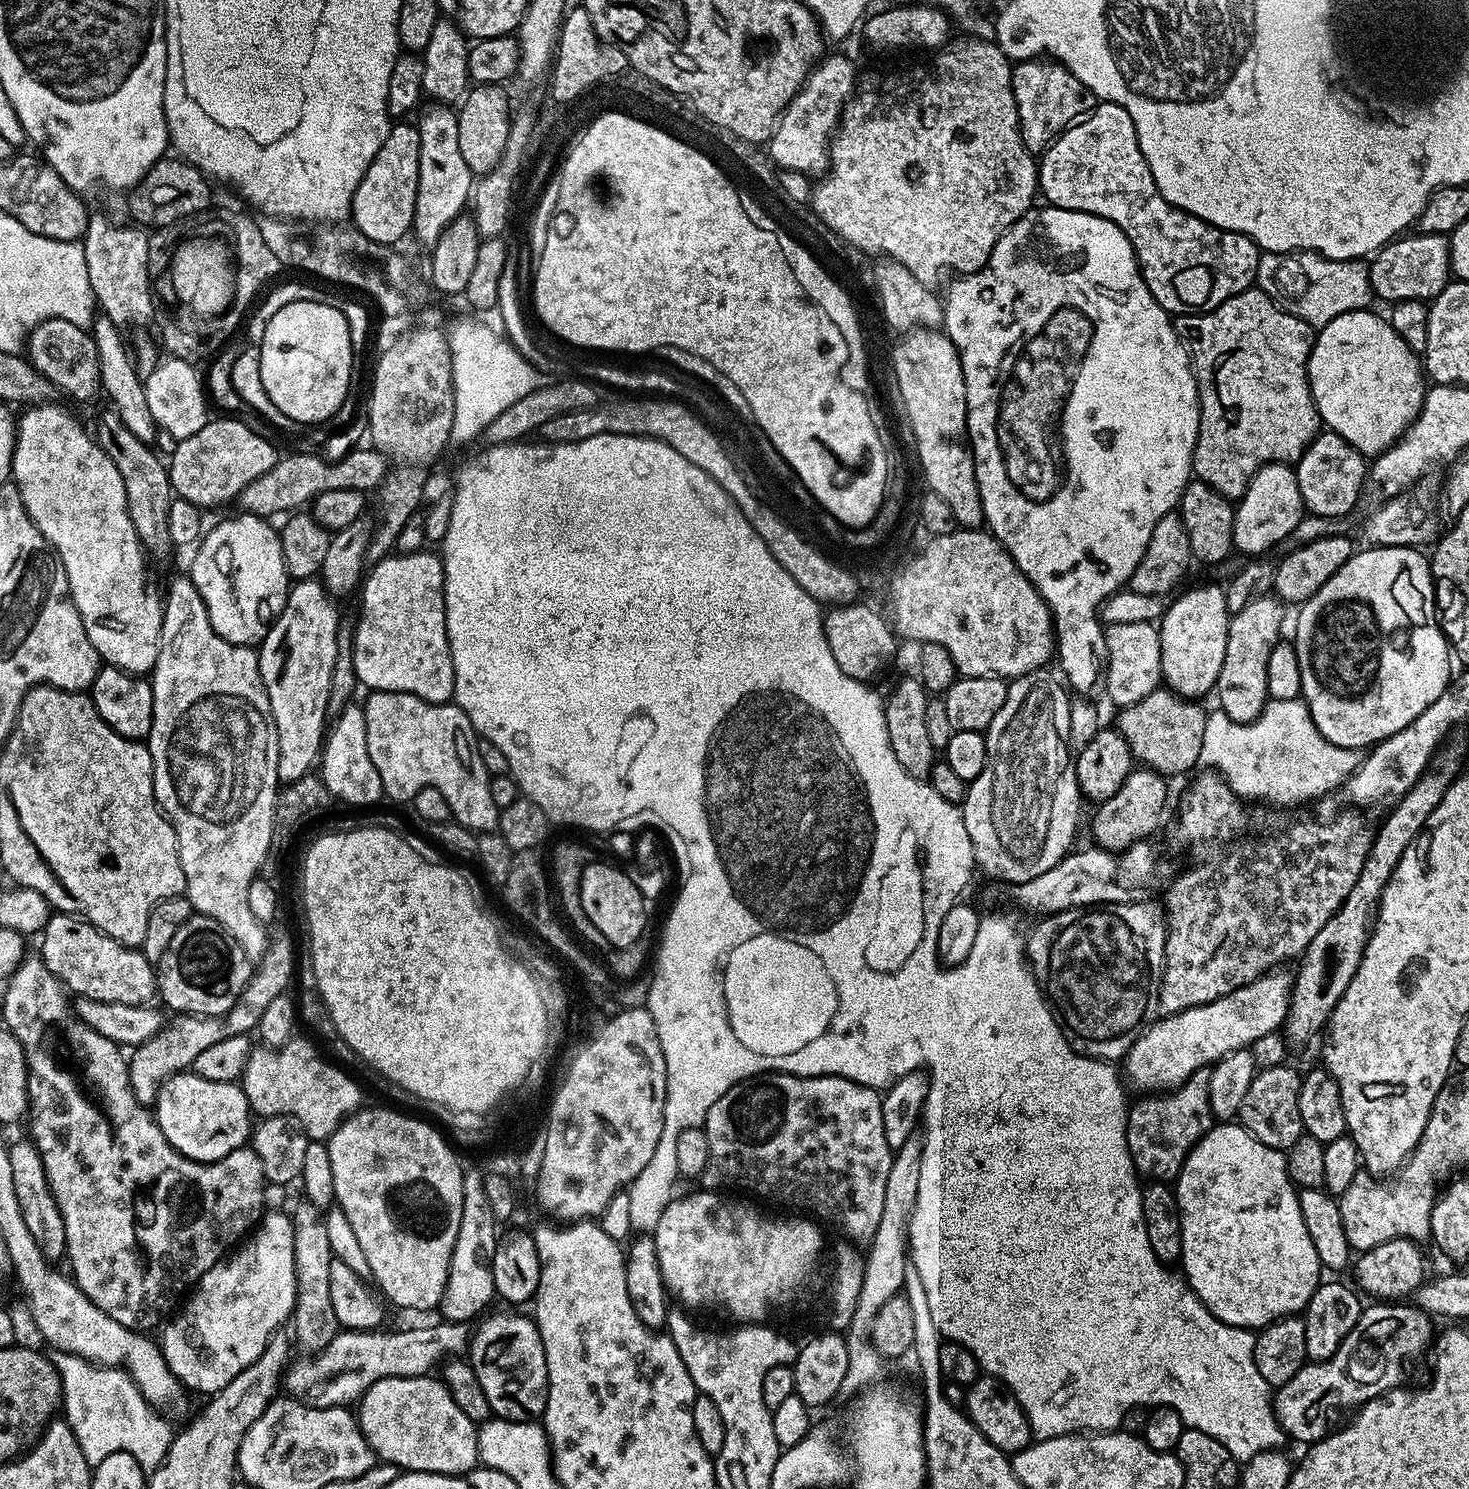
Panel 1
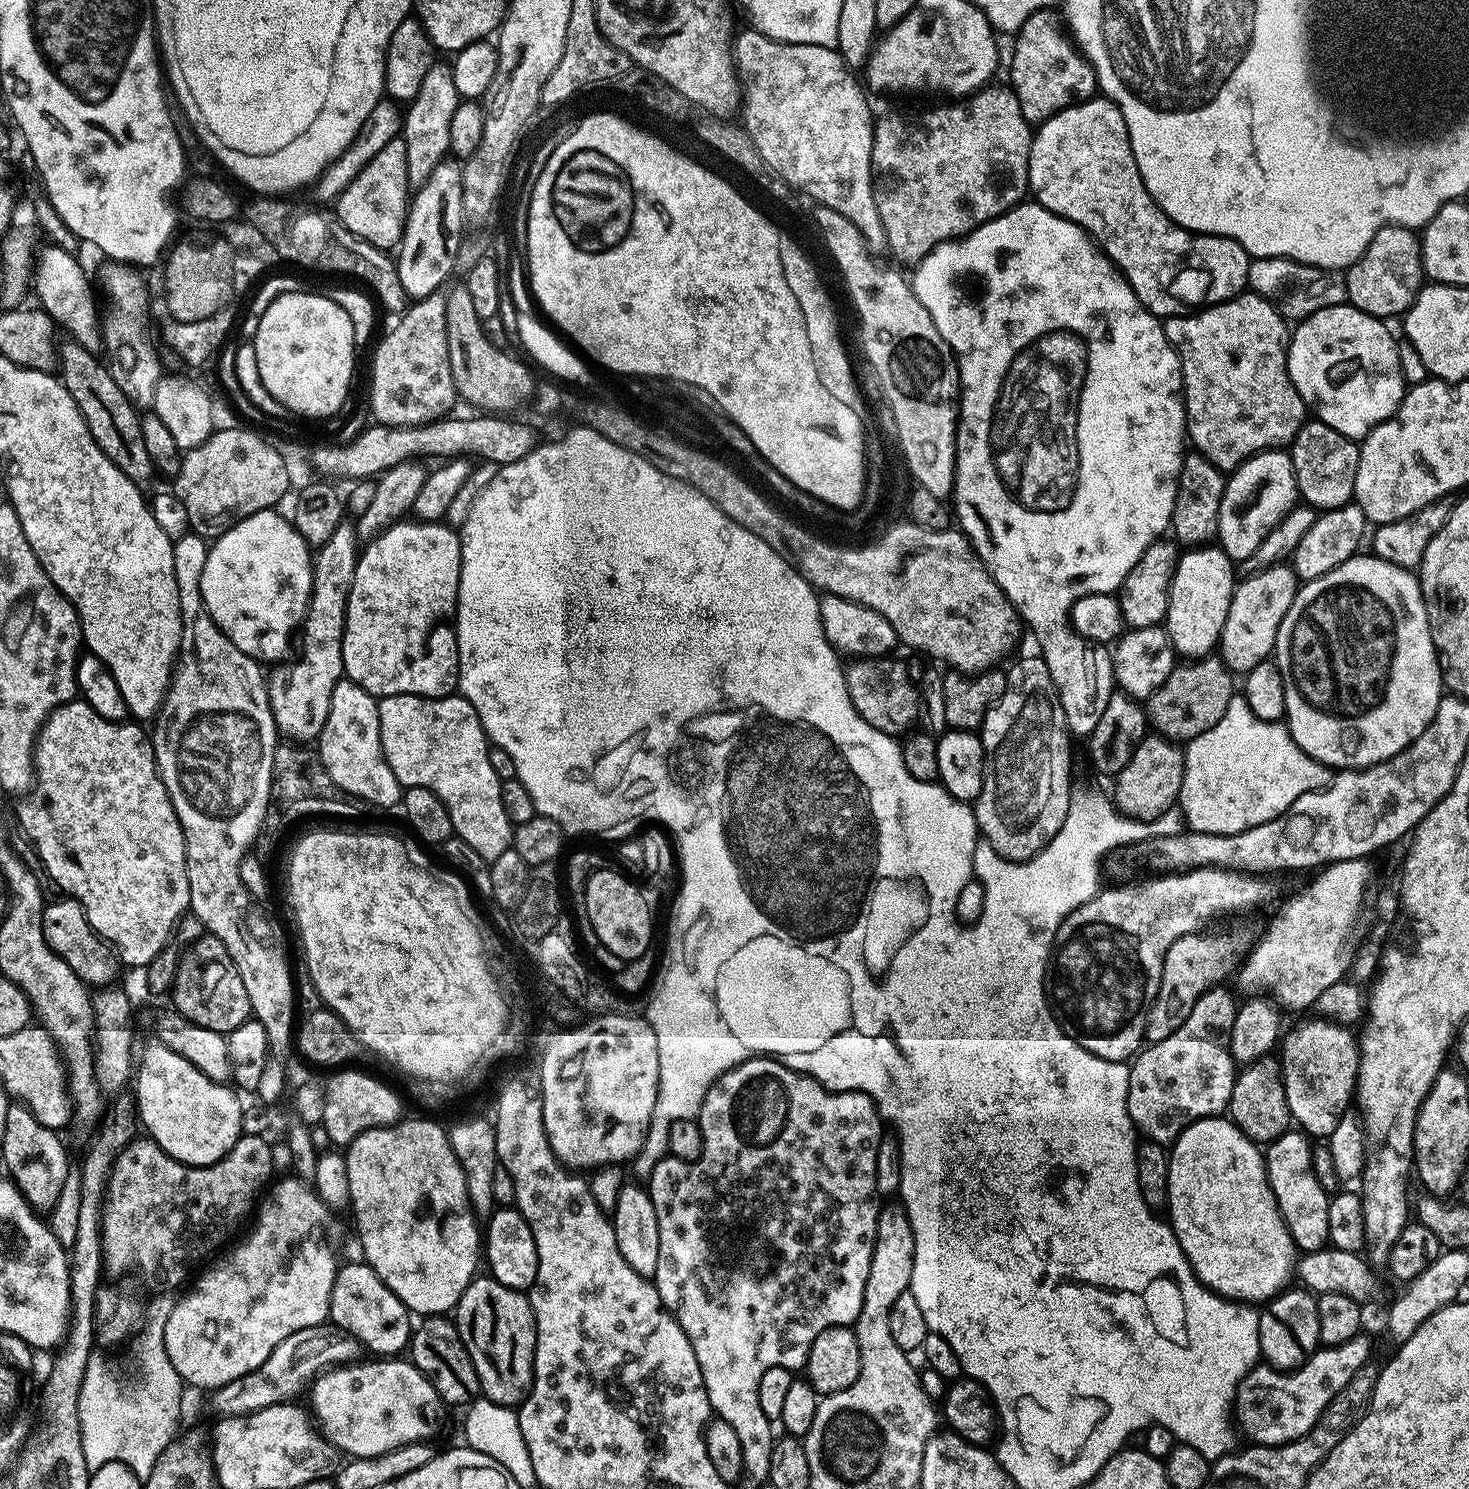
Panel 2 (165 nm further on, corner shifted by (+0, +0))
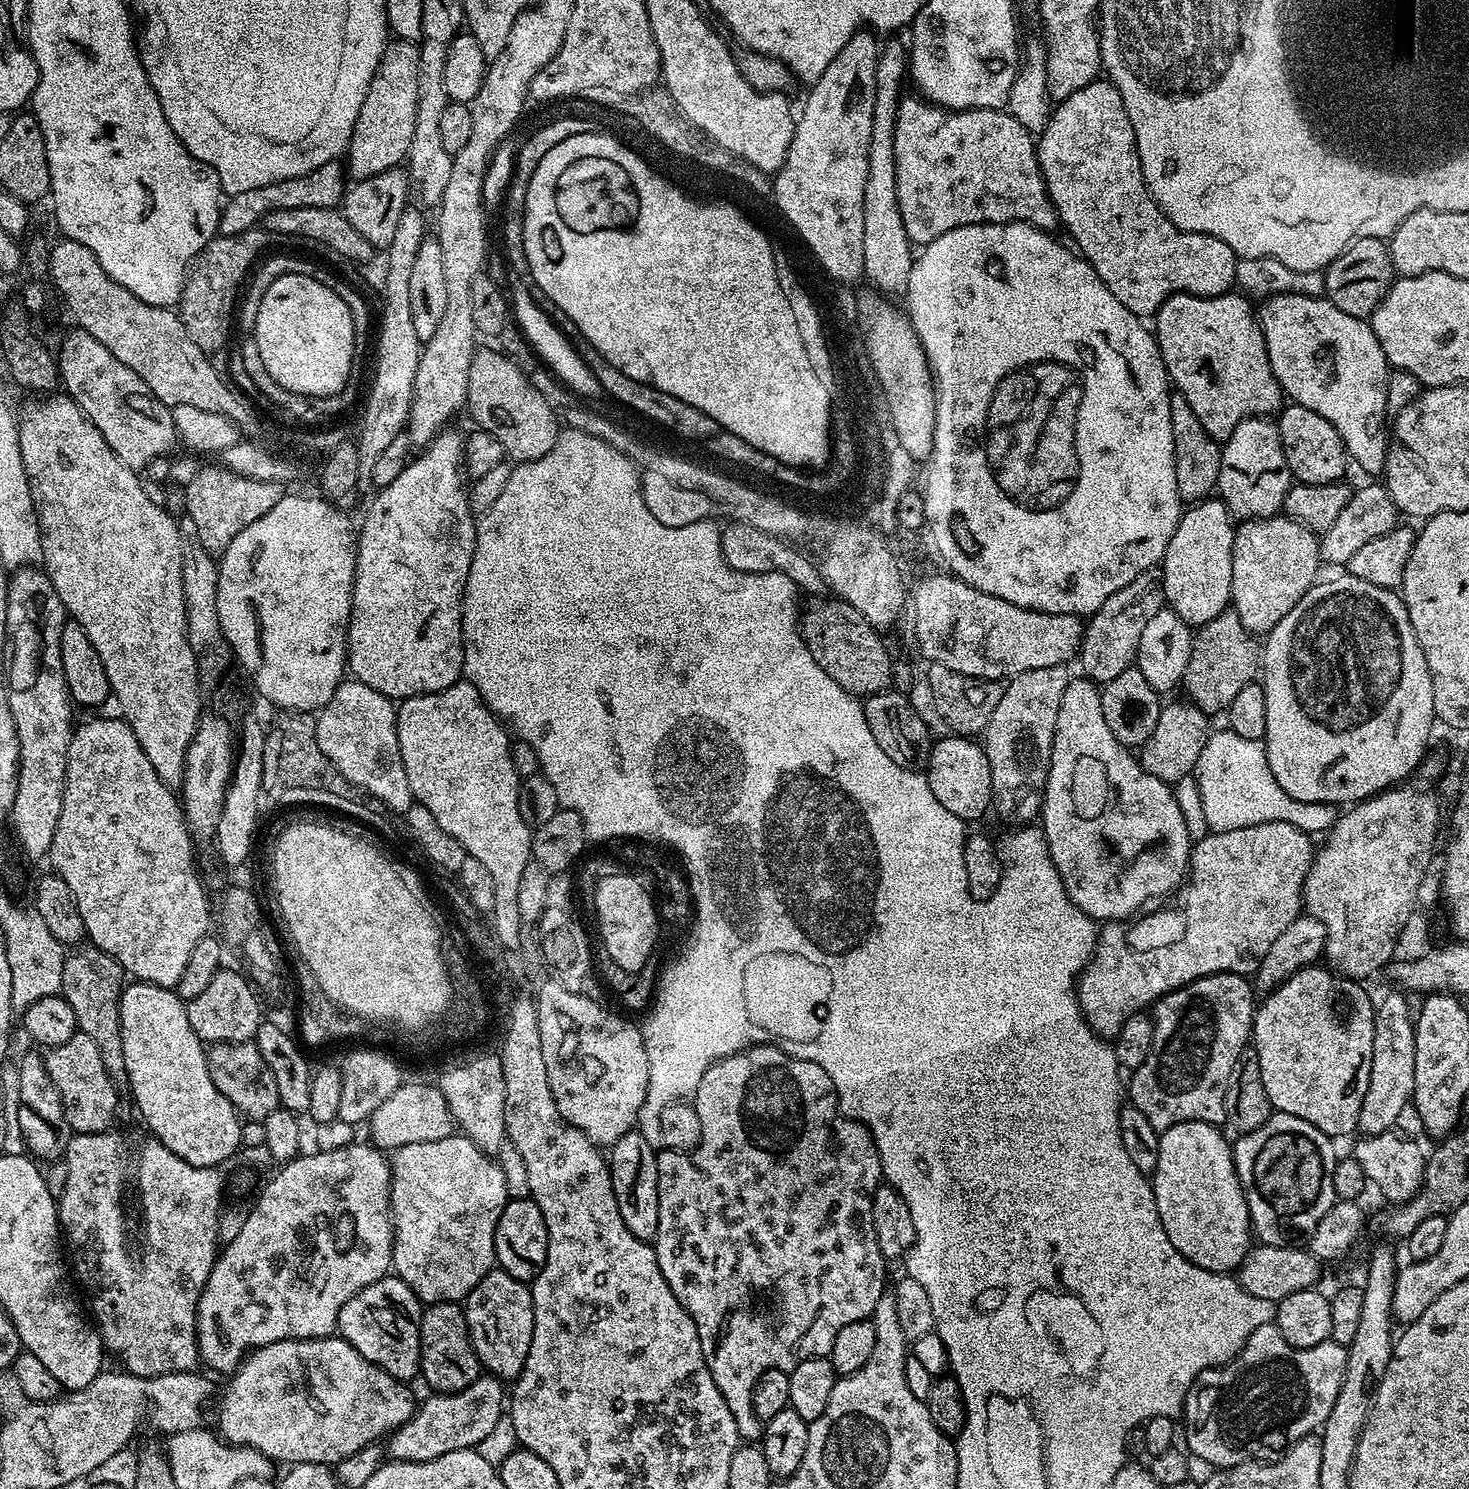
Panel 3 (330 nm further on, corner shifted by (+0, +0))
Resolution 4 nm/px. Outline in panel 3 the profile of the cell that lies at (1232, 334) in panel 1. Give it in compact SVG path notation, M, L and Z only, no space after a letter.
M1235 291L1203 298L1192 296L1189 292L1179 292L1177 296L1164 301L1154 317L1156 344L1160 348L1160 357L1168 371L1169 381L1178 395L1190 402L1190 410L1194 410L1198 422L1202 422L1206 434L1217 442L1228 440L1232 431L1252 416L1268 418L1279 413L1286 400L1270 366L1259 319L1254 315L1254 308L1248 304L1251 304L1249 297Z

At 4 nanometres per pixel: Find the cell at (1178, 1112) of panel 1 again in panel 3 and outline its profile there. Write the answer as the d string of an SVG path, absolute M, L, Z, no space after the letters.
M1219 972L1213 976L1203 976L1194 982L1190 982L1186 986L1176 988L1173 992L1167 992L1164 996L1156 1001L1151 1009L1152 1025L1154 1026L1154 1042L1152 1048L1148 1051L1146 1062L1142 1062L1142 1066L1138 1066L1131 1073L1132 1085L1127 1085L1126 1092L1132 1095L1130 1100L1131 1107L1142 1110L1142 1114L1146 1114L1146 1118L1150 1122L1150 1126L1156 1129L1157 1133L1166 1131L1170 1126L1178 1126L1182 1122L1206 1122L1217 1126L1223 1125L1226 1121L1226 1106L1224 1099L1226 1098L1226 1090L1230 1082L1230 1070L1234 1070L1234 1062L1238 1062L1238 1058L1242 1054L1244 1048L1249 1047L1252 1039L1252 1018L1254 1015L1254 1000L1252 1004L1252 992L1254 988L1245 977L1234 974L1233 972Z

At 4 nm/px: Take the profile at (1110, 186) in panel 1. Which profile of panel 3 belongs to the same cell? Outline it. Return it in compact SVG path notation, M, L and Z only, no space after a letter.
M1097 78L1090 86L1078 90L1078 94L1070 94L1070 98L1059 101L1055 105L1052 117L1048 120L1044 131L1039 133L1036 157L1044 175L1044 185L1048 191L1048 196L1052 199L1052 205L1056 208L1059 223L1062 228L1064 224L1065 230L1072 235L1073 241L1071 240L1071 243L1078 249L1079 255L1087 260L1088 265L1098 274L1098 278L1102 278L1102 282L1110 290L1110 294L1114 294L1114 298L1118 298L1118 302L1122 302L1122 306L1126 306L1126 310L1130 310L1134 315L1141 318L1152 318L1155 317L1158 309L1164 305L1164 301L1171 298L1171 296L1177 296L1179 292L1189 292L1192 296L1203 298L1206 296L1223 296L1224 293L1233 291L1236 282L1236 262L1238 259L1236 252L1230 250L1230 246L1226 246L1226 242L1222 242L1210 234L1178 230L1178 226L1174 226L1174 222L1170 222L1170 218L1166 218L1166 214L1156 205L1156 200L1148 192L1148 187L1144 181L1140 159L1136 153L1134 126L1126 114L1124 99L1117 88L1107 79Z

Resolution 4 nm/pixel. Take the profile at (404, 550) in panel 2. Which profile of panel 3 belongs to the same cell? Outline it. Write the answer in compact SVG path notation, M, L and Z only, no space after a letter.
M453 430L439 432L423 449L420 457L413 459L390 482L390 486L379 489L371 497L372 505L364 516L364 525L358 528L358 543L356 545L356 577L352 583L352 617L348 623L348 662L347 671L355 679L360 680L370 690L378 690L378 694L389 698L407 698L409 696L424 696L427 692L441 692L451 684L461 679L464 670L464 622L462 609L464 607L464 587L470 574L470 562L476 549L476 525L472 507L468 505L469 489L466 487L466 476L462 471L464 464L465 437L459 436Z

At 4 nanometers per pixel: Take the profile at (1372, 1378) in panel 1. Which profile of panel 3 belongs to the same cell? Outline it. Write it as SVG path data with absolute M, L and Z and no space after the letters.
M1274 1322L1258 1326L1258 1330L1250 1334L1246 1346L1242 1346L1240 1353L1229 1364L1207 1368L1194 1378L1182 1413L1182 1440L1188 1443L1187 1451L1195 1459L1197 1456L1213 1464L1211 1467L1216 1470L1233 1468L1251 1460L1271 1462L1277 1459L1288 1451L1291 1444L1323 1429L1326 1418L1330 1418L1330 1410L1334 1410L1338 1390L1342 1390L1347 1357L1347 1347L1334 1343L1332 1339L1318 1346L1293 1350Z

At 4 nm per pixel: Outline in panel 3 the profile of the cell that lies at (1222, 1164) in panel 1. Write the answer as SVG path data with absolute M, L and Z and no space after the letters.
M1182 1122L1178 1126L1170 1126L1166 1131L1159 1133L1158 1166L1151 1172L1150 1179L1154 1202L1158 1206L1158 1218L1162 1218L1162 1226L1166 1230L1166 1238L1174 1246L1174 1250L1178 1250L1190 1262L1194 1262L1194 1266L1202 1266L1211 1272L1228 1274L1233 1270L1239 1269L1240 1263L1248 1256L1254 1244L1254 1233L1252 1230L1252 1219L1248 1213L1248 1203L1244 1197L1244 1191L1242 1190L1240 1179L1234 1166L1232 1144L1220 1131L1221 1129L1217 1125L1207 1124L1206 1122Z

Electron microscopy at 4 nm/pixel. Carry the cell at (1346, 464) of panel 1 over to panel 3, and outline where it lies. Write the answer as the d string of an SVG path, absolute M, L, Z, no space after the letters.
M1289 403L1281 407L1275 425L1286 454L1286 466L1295 483L1322 486L1345 479L1344 471L1350 468L1348 452L1344 449L1338 430L1334 430L1334 426L1326 422L1322 414L1314 414L1314 410L1306 410L1306 406L1301 404Z

